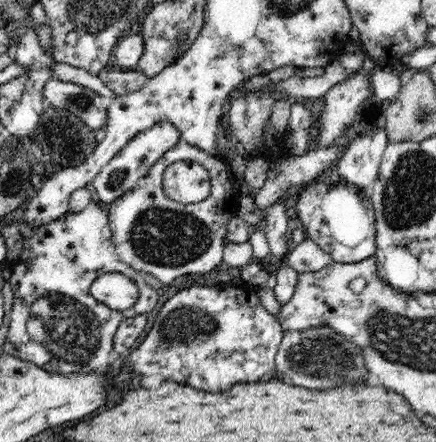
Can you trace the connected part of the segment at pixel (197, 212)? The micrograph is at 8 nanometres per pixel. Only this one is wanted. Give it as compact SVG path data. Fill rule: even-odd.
M183 139L149 169L137 185L107 205L112 242L121 261L137 271L151 273L170 284L181 275L214 273L223 266L227 221L238 215L238 197L234 173L227 163L207 154ZM177 161L199 162L210 177L211 191L207 198L194 204L177 203L163 192L163 173Z

